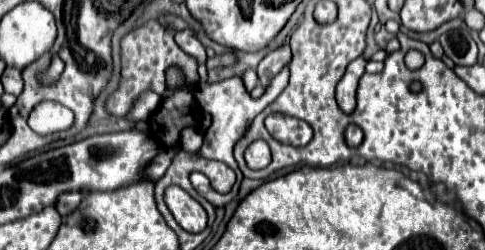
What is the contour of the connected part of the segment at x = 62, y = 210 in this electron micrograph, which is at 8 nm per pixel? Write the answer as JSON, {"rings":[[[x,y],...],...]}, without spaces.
{"rings":[[[64,193],[64,195],[58,199],[58,205],[56,205],[60,217],[70,215],[70,213],[78,207],[78,203],[82,201],[82,197],[84,197],[84,193]]]}

